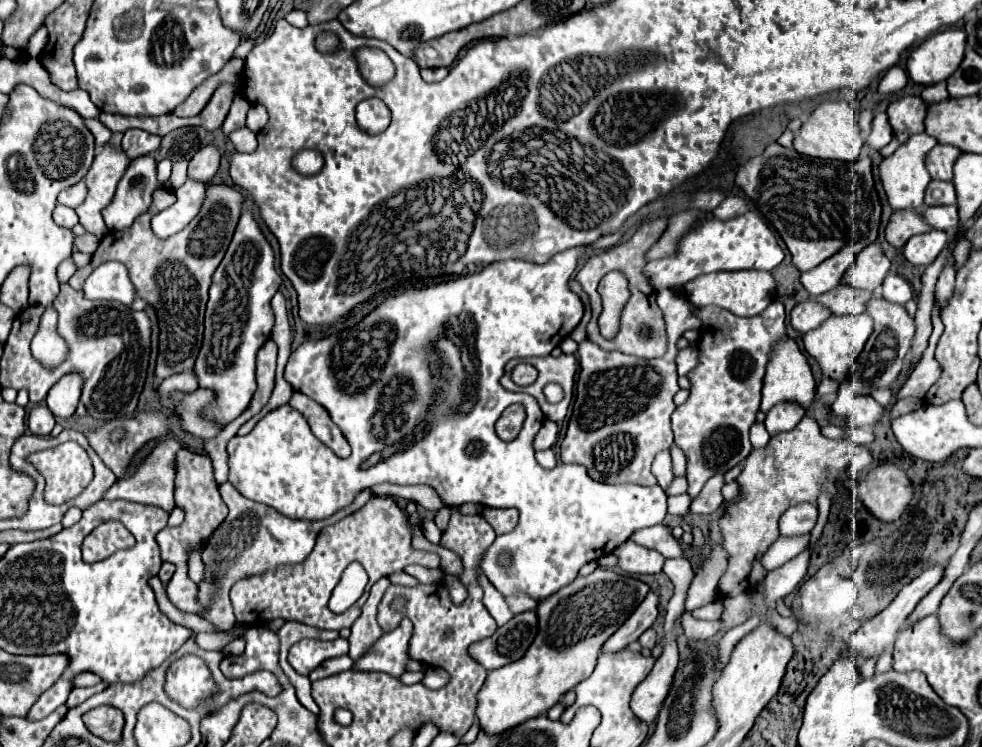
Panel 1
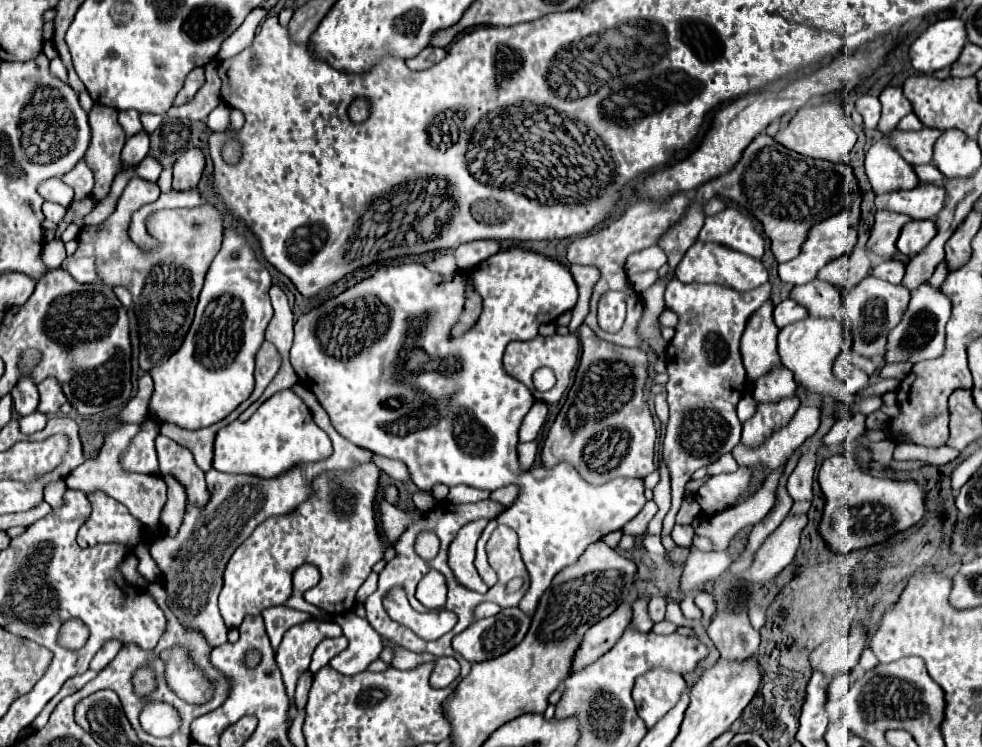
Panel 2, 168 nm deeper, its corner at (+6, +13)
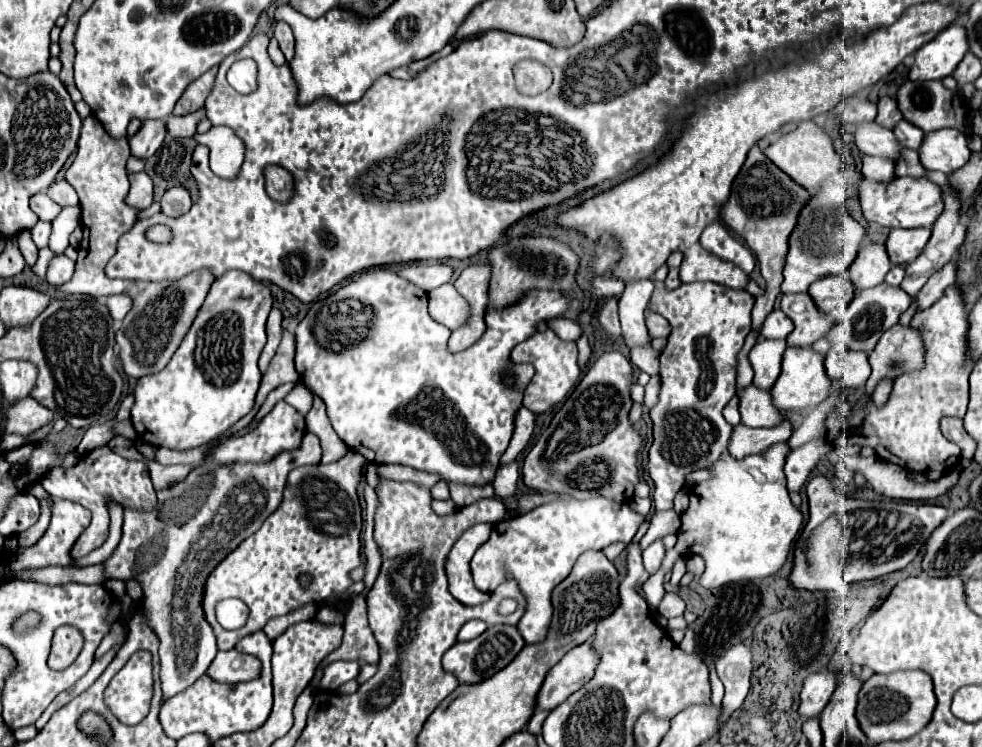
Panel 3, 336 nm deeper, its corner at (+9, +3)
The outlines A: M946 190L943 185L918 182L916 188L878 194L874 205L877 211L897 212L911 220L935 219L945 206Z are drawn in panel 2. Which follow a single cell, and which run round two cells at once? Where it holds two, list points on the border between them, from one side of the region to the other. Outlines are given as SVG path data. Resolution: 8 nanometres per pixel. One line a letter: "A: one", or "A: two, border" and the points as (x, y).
A: one

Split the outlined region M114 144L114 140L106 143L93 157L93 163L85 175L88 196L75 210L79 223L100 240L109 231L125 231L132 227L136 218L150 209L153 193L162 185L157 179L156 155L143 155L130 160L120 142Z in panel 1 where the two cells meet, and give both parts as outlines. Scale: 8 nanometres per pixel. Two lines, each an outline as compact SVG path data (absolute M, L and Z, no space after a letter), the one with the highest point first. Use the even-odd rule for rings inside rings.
M114 140L106 143L93 157L93 163L89 167L88 174L85 175L85 186L88 188L88 196L75 210L79 223L85 227L88 233L95 235L100 240L109 233L102 216L103 209L112 202L117 185L131 163L128 155L125 155L124 150L122 150L120 142L116 142L116 145L114 144Z
M156 155L131 160L112 202L102 212L109 231L129 229L136 218L150 209L153 193L162 185L157 179L157 162Z

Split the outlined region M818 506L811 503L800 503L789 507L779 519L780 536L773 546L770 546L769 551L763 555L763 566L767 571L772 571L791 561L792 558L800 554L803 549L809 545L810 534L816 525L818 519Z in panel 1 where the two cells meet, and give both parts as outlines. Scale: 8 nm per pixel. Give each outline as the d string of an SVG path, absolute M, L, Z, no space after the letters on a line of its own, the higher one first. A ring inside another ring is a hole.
M800 503L789 507L779 519L781 537L800 537L810 535L818 519L818 506L811 503Z
M811 535L800 537L779 537L763 555L763 566L772 571L791 561L809 545Z

